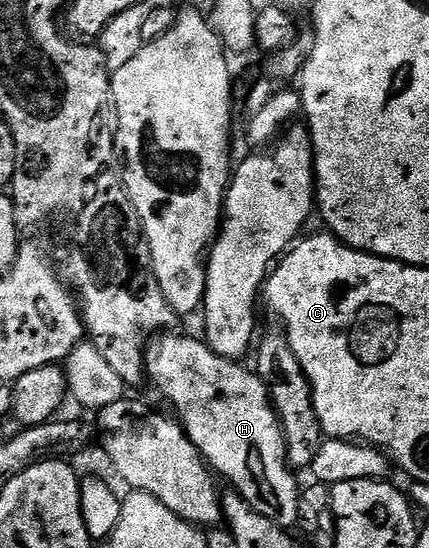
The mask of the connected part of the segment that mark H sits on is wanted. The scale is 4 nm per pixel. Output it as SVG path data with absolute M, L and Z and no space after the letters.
M159 333L144 347L144 362L149 382L158 386L158 391L174 406L173 414L182 424L192 445L207 464L219 476L230 482L229 486L252 505L252 509L268 517L276 525L287 529L298 523L300 513L300 482L289 463L286 462L286 446L282 427L278 424L278 414L270 406L270 395L262 378L253 370L241 367L241 362L218 355L201 338L185 339L175 333Z

